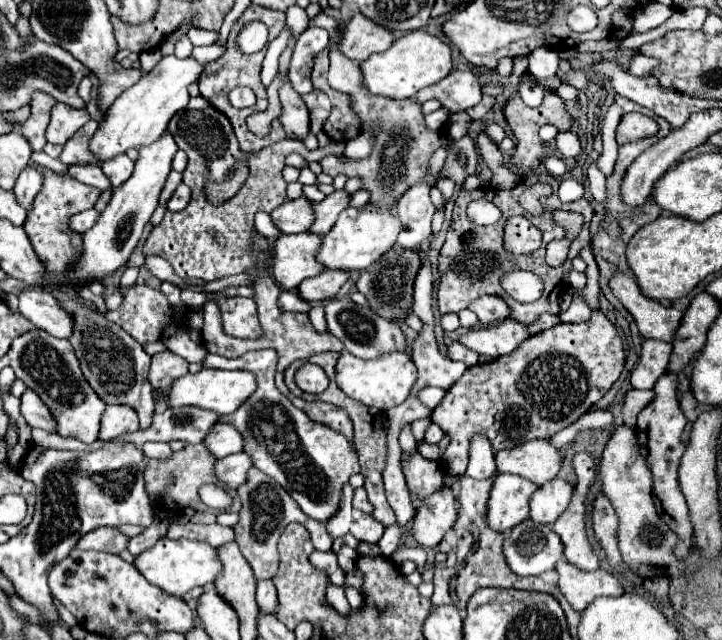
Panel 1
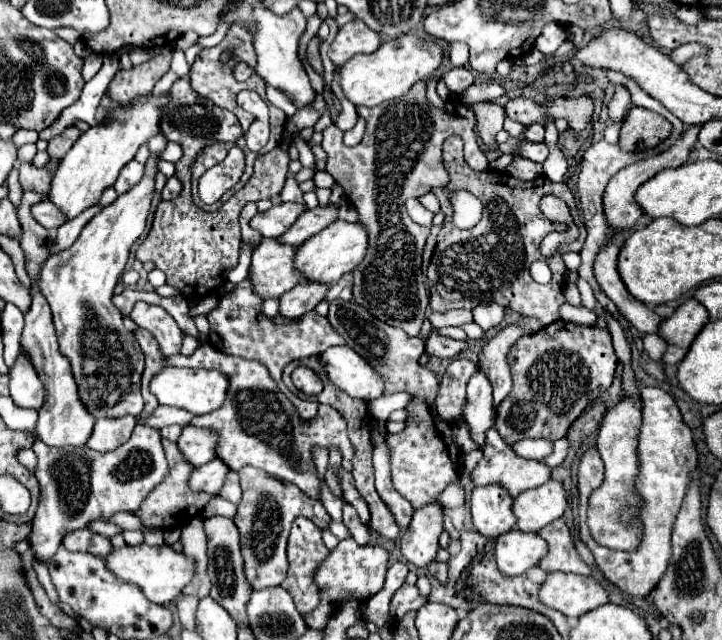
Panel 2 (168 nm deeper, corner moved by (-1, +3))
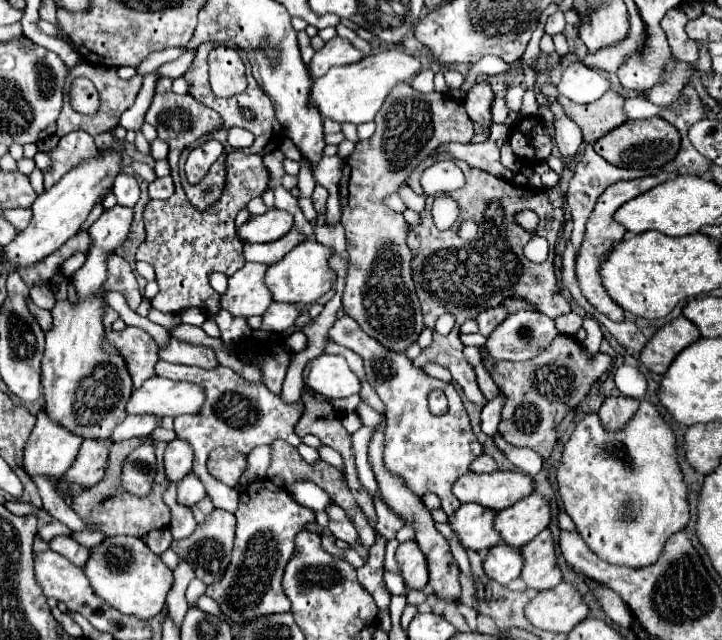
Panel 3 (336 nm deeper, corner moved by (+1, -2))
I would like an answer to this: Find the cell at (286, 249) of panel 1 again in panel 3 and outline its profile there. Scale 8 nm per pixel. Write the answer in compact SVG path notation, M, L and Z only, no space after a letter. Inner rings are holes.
M248 262L230 276L228 290L220 296L222 308L240 318L264 314L264 310L272 304L272 296L264 284L266 268L266 264Z

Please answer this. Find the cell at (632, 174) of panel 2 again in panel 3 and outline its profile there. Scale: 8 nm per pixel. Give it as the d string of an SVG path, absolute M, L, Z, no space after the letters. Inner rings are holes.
M660 172L660 174L654 174L654 176L646 176L646 178L638 178L638 180L628 180L628 182L616 182L612 186L608 186L604 190L604 194L598 198L594 210L592 210L592 216L588 218L586 222L586 234L584 234L584 242L576 254L576 278L578 278L578 286L584 294L584 298L604 316L608 316L610 320L624 320L624 312L620 306L616 306L610 296L604 292L604 286L600 282L600 274L598 274L598 266L600 262L604 262L604 258L608 258L608 252L622 240L622 236L626 234L626 228L618 222L614 222L614 212L630 198L636 198L638 194L662 184L664 180L668 178L668 172Z

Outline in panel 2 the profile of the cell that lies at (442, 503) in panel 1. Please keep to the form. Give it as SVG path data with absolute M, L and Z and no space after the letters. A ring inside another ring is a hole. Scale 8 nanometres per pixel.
M440 503L422 505L402 535L400 549L416 567L428 567L438 551L438 537L444 531L444 507Z

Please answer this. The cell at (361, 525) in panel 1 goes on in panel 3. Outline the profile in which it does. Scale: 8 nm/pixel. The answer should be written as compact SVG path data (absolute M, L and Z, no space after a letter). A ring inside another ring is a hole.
M330 504L328 508L326 508L326 514L328 514L328 518L330 518L330 522L328 522L328 530L338 538L338 540L344 540L344 542L348 542L350 546L358 540L358 534L356 534L356 528L352 526L352 522L348 520L348 516L344 514L344 510L340 508L340 506L336 506L336 504Z

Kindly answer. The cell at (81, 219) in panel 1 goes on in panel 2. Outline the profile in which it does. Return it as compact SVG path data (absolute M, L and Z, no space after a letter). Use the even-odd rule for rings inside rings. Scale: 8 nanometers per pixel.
M170 91L162 95L148 95L146 101L138 101L132 107L116 107L112 113L104 117L104 123L90 127L82 137L74 143L74 147L64 155L62 163L58 165L58 171L52 181L50 189L50 201L40 201L32 207L32 215L38 223L42 223L46 229L58 229L62 223L66 223L66 217L58 213L56 205L68 215L68 219L74 219L78 213L82 213L86 207L96 205L100 201L100 195L106 187L114 185L120 169L134 159L136 151L150 141L150 137L158 135L160 129L160 109L170 101Z

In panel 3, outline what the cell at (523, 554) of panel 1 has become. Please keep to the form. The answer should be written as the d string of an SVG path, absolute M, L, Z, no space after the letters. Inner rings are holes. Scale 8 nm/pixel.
M500 542L498 546L488 550L488 556L482 568L498 584L508 584L510 580L520 576L522 566L524 566L524 558L520 558L520 550Z

